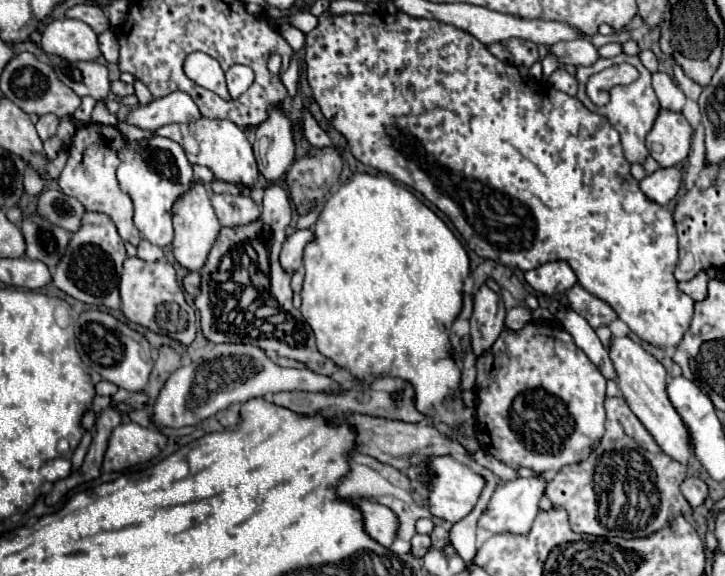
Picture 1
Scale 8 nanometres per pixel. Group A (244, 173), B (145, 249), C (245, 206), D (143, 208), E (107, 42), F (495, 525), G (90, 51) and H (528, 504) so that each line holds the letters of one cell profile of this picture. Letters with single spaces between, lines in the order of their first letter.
A
B
C
D
E
F H
G

